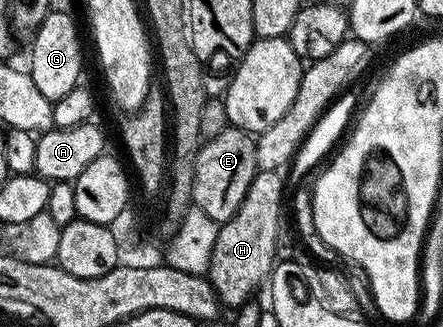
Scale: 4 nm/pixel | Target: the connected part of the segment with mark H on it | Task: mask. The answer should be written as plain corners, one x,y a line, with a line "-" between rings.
259,170
252,186
248,186
248,194
244,194
240,210
218,229
208,279
227,309
237,310
251,303
254,291
269,281
274,270
279,255
278,227
282,224
282,175
281,171

